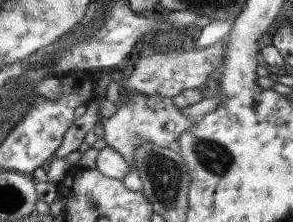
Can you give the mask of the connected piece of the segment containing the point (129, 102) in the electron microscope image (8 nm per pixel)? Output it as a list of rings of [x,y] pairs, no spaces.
[[[132,92],[122,99],[124,100],[124,105],[118,107],[111,117],[104,117],[100,121],[104,129],[106,144],[120,152],[120,155],[124,156],[124,160],[130,166],[128,175],[122,179],[123,185],[127,189],[142,192],[143,181],[140,175],[138,175],[138,171],[136,171],[136,165],[134,165],[134,148],[140,142],[144,142],[144,140],[150,140],[160,147],[168,148],[172,141],[178,141],[180,134],[184,134],[184,131],[188,130],[190,126],[194,126],[196,120],[184,115],[182,109],[175,105],[174,99],[170,97]]]

